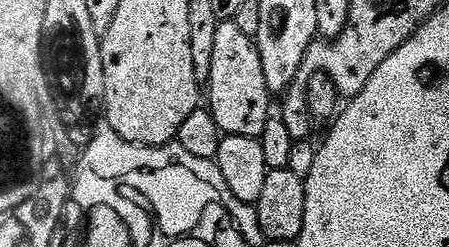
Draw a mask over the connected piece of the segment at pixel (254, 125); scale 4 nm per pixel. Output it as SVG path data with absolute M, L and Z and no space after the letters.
M235 20L221 21L216 33L214 60L210 60L210 76L206 83L206 102L224 136L233 134L259 139L273 113L274 98L268 92L266 72L262 72L262 56L254 39L239 30Z

